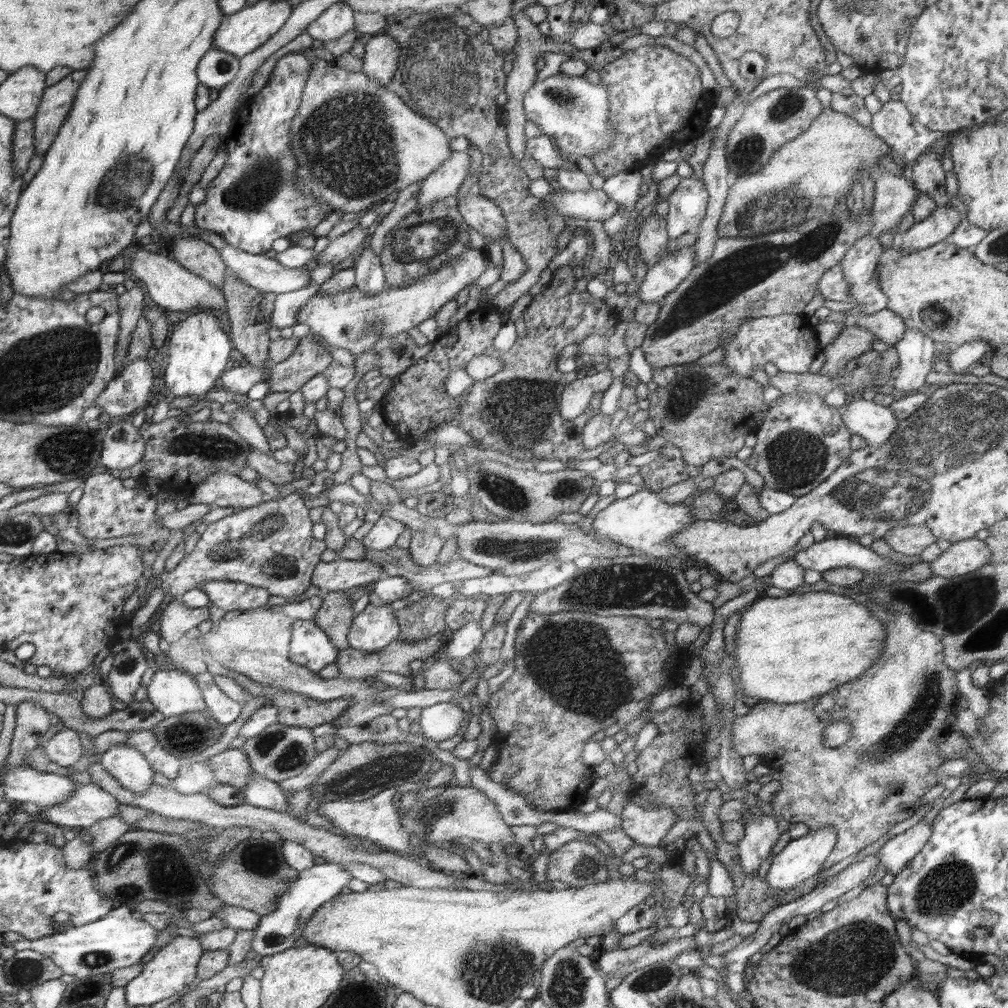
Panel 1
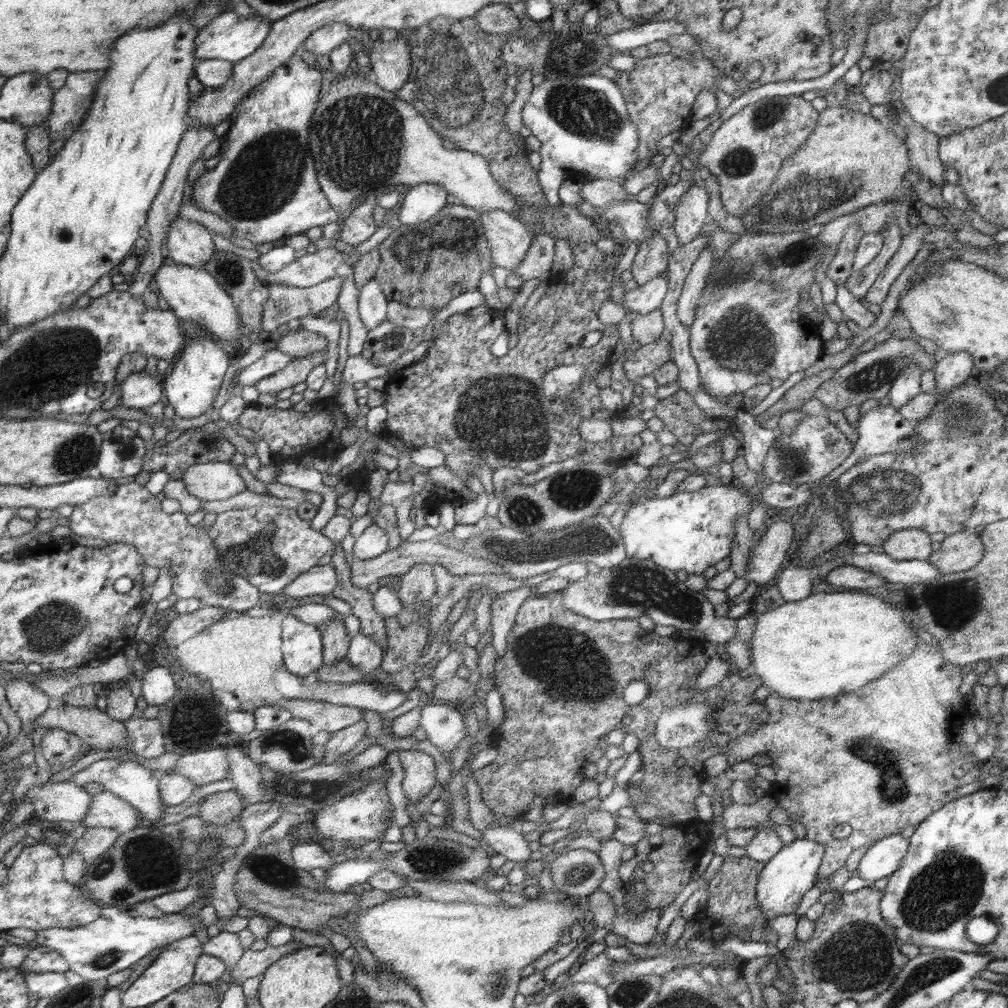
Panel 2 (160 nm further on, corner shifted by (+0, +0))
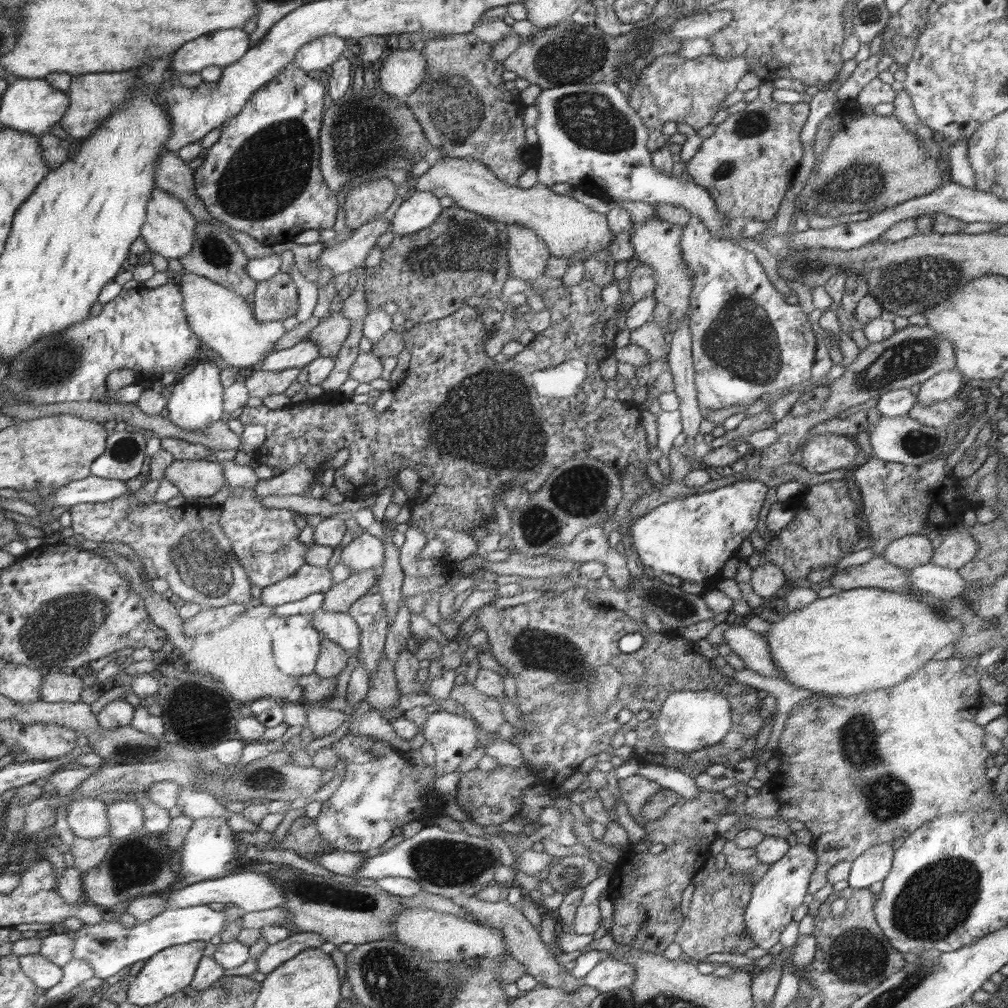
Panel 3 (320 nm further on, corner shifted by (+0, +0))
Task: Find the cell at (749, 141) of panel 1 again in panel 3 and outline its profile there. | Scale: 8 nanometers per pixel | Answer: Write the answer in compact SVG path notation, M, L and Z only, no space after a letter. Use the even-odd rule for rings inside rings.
M762 82L756 92L757 95L752 97L745 110L730 113L725 121L718 124L716 131L704 139L696 154L684 167L692 176L692 180L712 195L717 209L721 210L729 220L734 218L749 218L760 222L772 220L790 187L791 175L803 157L804 145L800 140L800 133L810 114L809 104L805 101L795 104L778 103L772 100L774 90L772 82Z

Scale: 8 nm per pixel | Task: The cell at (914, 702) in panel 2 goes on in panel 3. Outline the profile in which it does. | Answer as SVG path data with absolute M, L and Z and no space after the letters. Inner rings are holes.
M952 656L943 660L932 659L928 661L920 670L910 676L906 682L894 686L894 688L886 688L851 697L843 697L840 695L826 696L810 696L801 700L793 706L792 710L786 718L784 731L779 739L778 749L774 756L779 758L779 767L773 772L773 777L769 785L773 795L777 798L779 804L779 814L786 820L800 820L804 822L805 827L812 833L812 844L815 847L814 852L817 854L817 867L813 872L810 884L808 885L808 894L814 894L827 884L828 870L837 862L850 861L854 862L861 854L870 850L873 846L888 842L894 843L896 838L908 838L917 828L949 813L964 812L965 810L987 810L993 803L995 784L986 777L986 760L990 758L992 753L984 746L984 727L980 726L976 721L974 714L984 705L979 696L980 671L978 673L965 672L962 659Z

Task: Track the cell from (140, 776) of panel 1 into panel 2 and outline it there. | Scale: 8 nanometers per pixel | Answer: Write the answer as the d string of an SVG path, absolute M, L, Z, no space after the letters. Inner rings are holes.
M101 759L92 763L89 767L76 772L70 780L80 787L84 787L91 782L100 783L106 791L129 802L137 812L141 812L144 824L160 826L161 818L165 814L161 803L160 779L161 774L135 761L124 762L118 759Z

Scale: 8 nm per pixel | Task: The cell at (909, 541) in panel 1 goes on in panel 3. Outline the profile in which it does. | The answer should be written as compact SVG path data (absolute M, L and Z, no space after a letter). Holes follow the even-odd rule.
M912 534L894 540L881 556L893 566L910 571L930 563L935 549L931 540L924 535Z

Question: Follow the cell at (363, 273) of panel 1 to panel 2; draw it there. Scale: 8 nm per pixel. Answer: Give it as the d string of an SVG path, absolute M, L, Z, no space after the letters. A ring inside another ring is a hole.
M371 276L365 286L358 290L359 316L368 330L374 330L386 319L386 306L390 297L375 276Z

